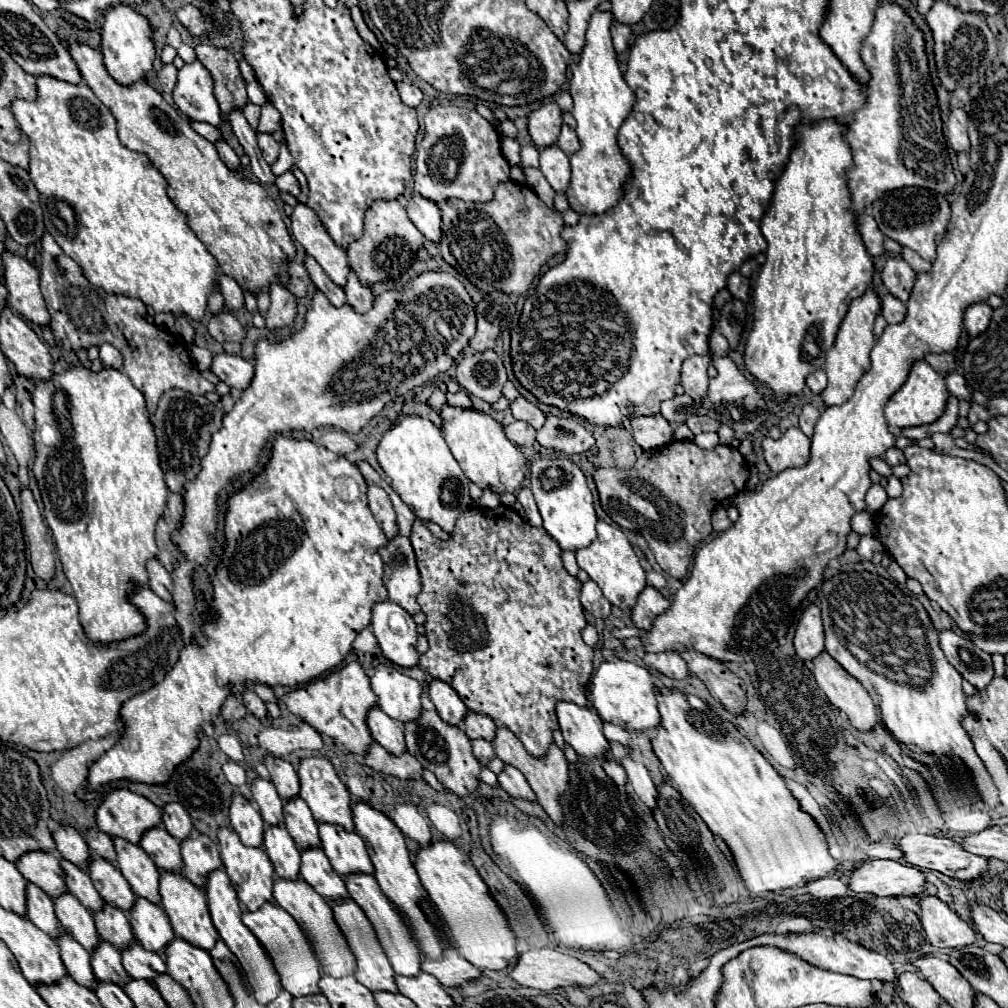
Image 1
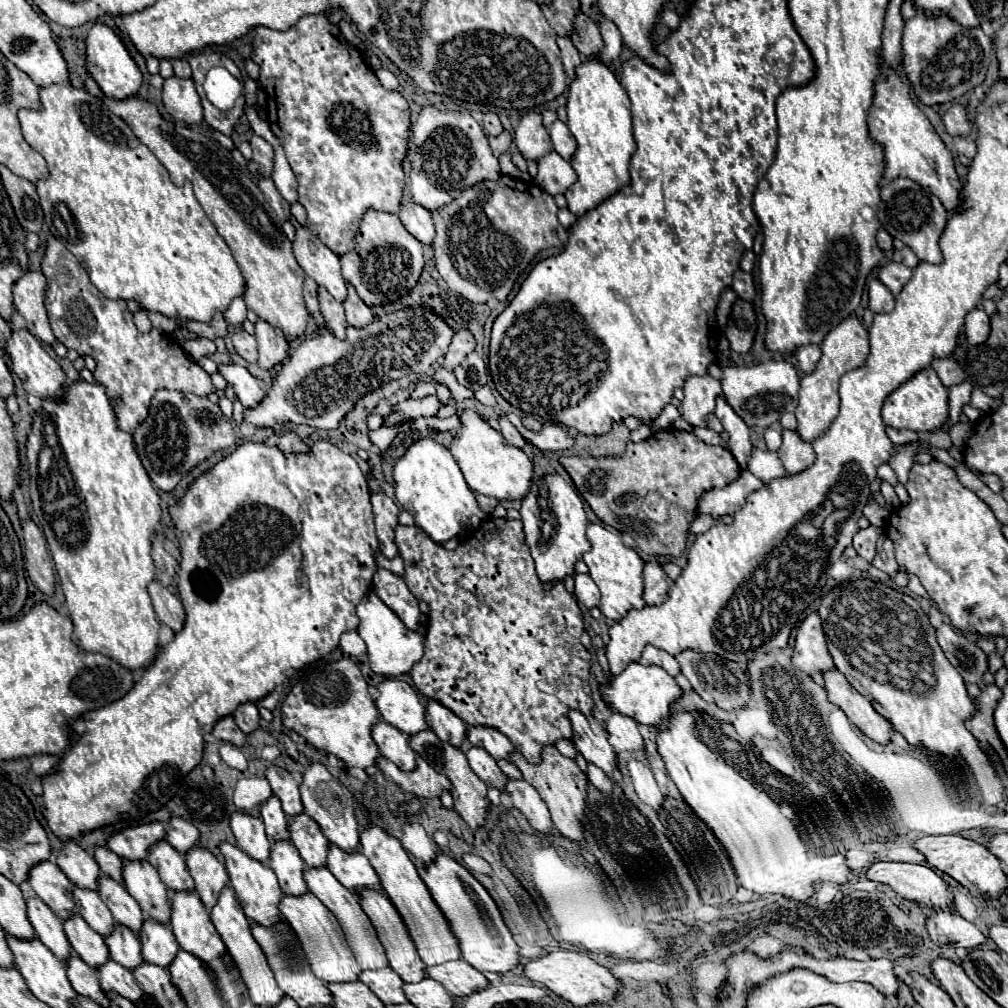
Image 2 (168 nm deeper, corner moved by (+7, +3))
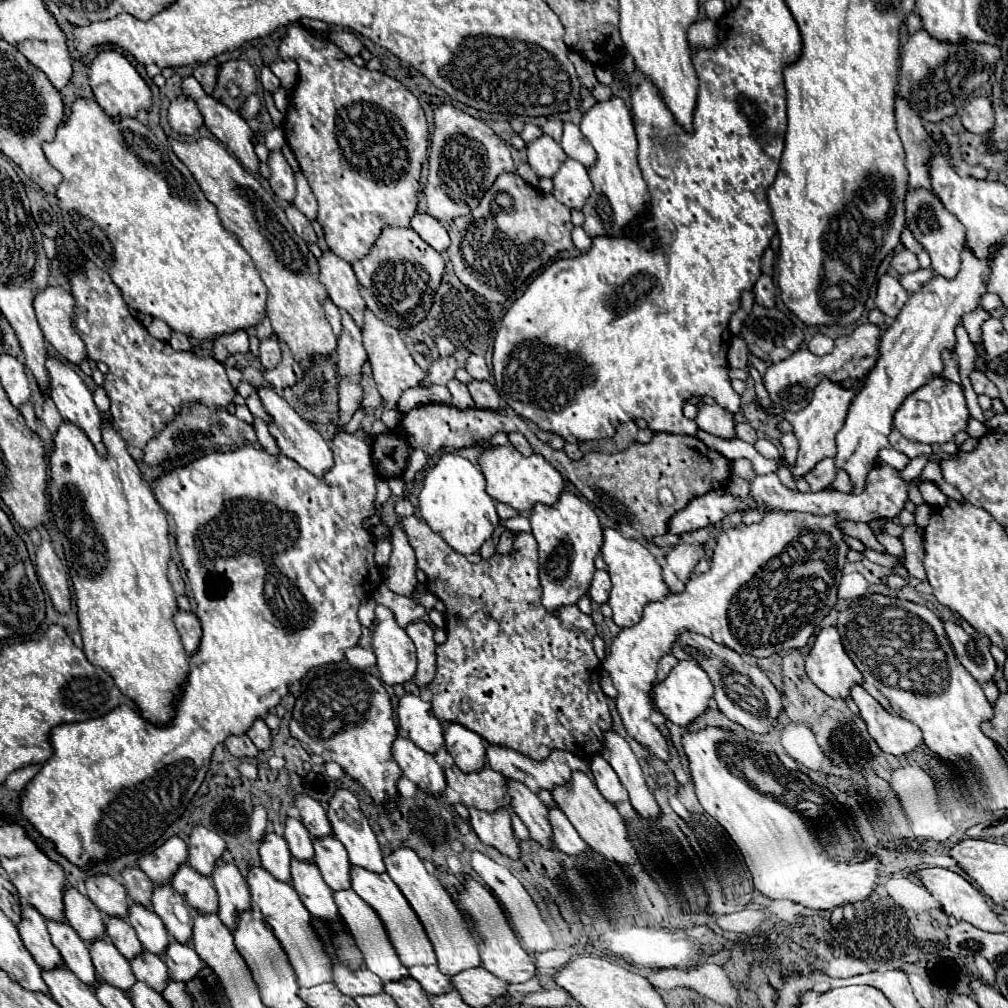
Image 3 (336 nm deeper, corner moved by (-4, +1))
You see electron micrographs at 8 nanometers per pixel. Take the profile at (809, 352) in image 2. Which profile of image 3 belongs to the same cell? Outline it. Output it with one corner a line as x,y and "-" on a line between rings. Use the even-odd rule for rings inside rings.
817,333
817,335
809,341
807,347
809,347
809,351
815,353
815,355
827,355
827,353
833,351
833,339

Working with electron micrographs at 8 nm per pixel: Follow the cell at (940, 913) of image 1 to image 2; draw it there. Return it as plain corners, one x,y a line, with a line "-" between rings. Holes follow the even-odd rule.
936,911
932,917
928,917
926,927
932,943
936,943
938,947
964,947
970,951
986,943
986,937
976,925
950,911

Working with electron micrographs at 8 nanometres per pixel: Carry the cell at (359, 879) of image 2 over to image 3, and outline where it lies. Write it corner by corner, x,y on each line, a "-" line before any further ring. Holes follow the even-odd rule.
353,865
351,867
351,887
365,903
369,903
377,911
377,915
381,917
381,921
389,933
389,939
405,967
435,963
435,951
433,951
433,945
431,945
423,925
419,923
415,911
411,909
411,905
407,903
407,899
403,897
403,893
399,891
399,887
393,883
393,879
387,873
371,873
363,867

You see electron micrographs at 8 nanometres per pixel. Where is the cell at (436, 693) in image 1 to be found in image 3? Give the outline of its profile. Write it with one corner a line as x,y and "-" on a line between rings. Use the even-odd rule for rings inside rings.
445,723
445,749
455,759
455,765
465,773
479,771
485,765
483,737
459,723

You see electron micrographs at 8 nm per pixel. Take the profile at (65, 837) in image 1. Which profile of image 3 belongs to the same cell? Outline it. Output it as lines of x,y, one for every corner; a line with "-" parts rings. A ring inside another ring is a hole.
95,873
85,879
87,895
97,905
99,911
115,917
125,917
129,909
129,899
125,887
105,873

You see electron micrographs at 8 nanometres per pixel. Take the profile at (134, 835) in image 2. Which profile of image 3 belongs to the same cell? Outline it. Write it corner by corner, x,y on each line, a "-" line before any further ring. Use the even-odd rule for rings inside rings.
169,837
153,853
139,857
139,867
155,885
167,885
181,863
187,861
187,845
181,837

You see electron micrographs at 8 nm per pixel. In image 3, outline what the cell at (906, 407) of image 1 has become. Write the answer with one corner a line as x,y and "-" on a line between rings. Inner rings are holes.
935,377
927,385
913,391
901,403
901,407
895,413
893,427
903,437
907,437
909,441
941,445
941,443
953,441
955,433
965,431
967,419
969,419
969,411
967,411
967,405
965,405
965,395
963,395
961,385
957,385
949,379
943,379
943,377

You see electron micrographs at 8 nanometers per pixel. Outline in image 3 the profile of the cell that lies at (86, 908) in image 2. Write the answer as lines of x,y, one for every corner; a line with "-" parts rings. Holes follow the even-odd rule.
107,917
105,919
105,933
113,941
113,945
121,951
123,957
133,959
143,951
143,945
139,943
135,929
121,917

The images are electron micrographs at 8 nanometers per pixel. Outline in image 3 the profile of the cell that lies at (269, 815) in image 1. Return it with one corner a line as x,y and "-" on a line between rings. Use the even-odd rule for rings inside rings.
287,817
285,821
285,833
283,833
287,845
289,845
289,851
295,859
301,859
301,861
311,861
313,859
313,845
311,845
311,837
309,837
309,831
305,829
305,825
295,819
295,817

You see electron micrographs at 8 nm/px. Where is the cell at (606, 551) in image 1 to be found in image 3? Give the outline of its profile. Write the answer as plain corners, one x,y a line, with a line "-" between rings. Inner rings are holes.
605,529
605,543
601,547
601,557
607,563
607,573
611,577
613,589
609,595
609,607
613,609
613,621
619,627
631,627
639,623
643,615
643,607
651,601
663,601
669,591
663,583
661,577
661,567
657,559
635,539
625,539
619,531
615,529

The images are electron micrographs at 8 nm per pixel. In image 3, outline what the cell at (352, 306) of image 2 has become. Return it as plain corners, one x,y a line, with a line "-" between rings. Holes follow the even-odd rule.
365,309
365,319
363,319
363,345
369,353
369,361
373,365
373,379
377,383
377,389
385,401
385,411
383,411
383,423
393,429
393,425
397,423
397,401
401,397
401,393
409,387
417,387
427,373
413,361
413,357
409,355
399,331
395,327
391,327
389,323
383,323
371,309

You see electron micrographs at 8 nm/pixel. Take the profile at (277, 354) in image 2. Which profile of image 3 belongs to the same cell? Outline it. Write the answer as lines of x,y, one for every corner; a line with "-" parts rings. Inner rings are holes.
279,339
279,347
281,347
281,361
275,369
267,369
265,371
265,379
275,387
275,389
283,389
283,387
293,387
301,377
303,377
303,371
301,371
301,365
293,359
289,347
285,341

